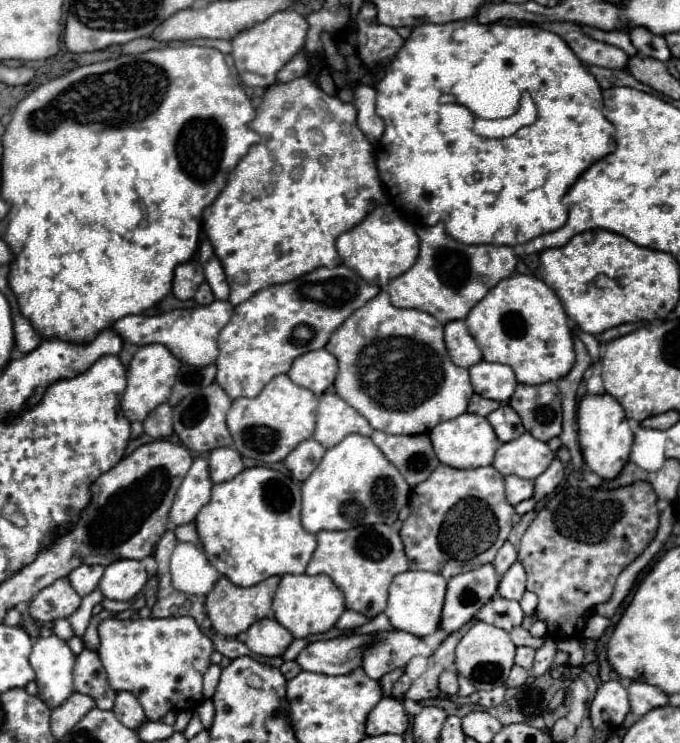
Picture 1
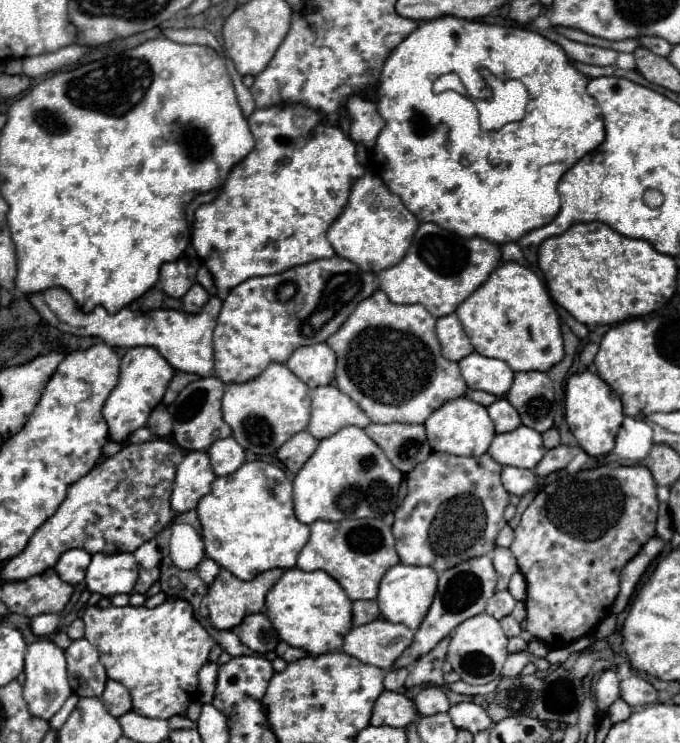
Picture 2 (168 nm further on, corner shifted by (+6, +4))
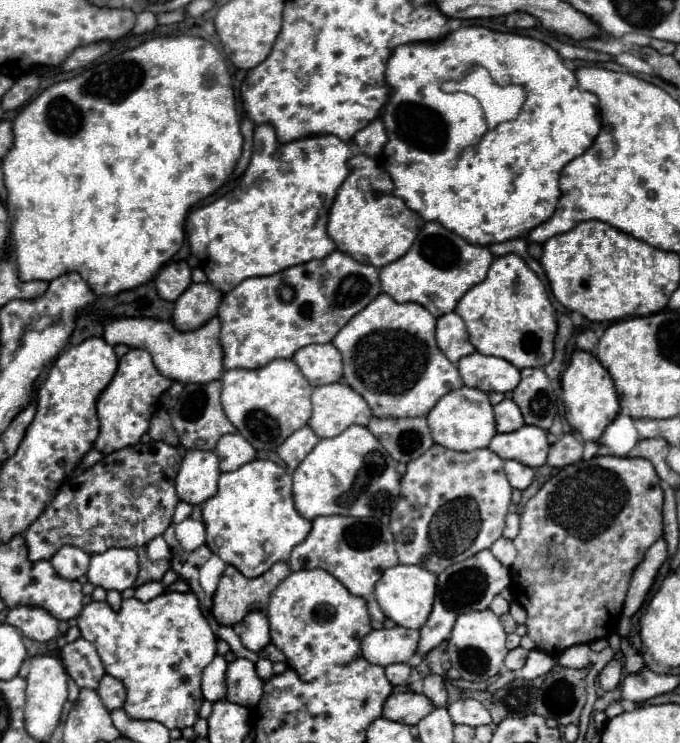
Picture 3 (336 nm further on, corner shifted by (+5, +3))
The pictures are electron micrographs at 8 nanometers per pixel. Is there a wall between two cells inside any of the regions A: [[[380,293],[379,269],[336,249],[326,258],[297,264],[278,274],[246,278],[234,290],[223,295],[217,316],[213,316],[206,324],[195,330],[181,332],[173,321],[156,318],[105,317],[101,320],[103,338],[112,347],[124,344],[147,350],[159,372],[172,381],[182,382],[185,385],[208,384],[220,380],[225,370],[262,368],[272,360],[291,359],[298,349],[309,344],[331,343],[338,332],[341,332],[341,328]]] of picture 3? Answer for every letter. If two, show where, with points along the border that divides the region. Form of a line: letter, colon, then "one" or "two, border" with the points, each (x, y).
A: two, border (217, 316), (220, 324), (218, 338), (222, 350), (222, 364), (225, 369)

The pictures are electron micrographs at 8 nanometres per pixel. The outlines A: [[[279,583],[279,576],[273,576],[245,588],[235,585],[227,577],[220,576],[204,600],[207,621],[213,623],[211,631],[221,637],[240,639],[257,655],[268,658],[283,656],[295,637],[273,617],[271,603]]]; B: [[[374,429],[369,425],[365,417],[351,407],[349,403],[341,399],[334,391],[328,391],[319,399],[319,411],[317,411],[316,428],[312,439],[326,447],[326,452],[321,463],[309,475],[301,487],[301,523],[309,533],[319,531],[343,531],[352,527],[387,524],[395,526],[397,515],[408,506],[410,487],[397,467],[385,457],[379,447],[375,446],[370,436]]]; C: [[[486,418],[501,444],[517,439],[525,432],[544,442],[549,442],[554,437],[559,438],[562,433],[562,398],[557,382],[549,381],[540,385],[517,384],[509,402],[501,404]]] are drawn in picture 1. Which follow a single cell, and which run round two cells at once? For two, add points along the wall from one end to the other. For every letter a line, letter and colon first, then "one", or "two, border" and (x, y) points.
A: two, border (272, 617), (256, 620), (238, 637)
B: two, border (369, 437), (358, 433), (347, 434), (336, 444), (326, 449)
C: two, border (507, 402), (519, 417), (525, 431)

